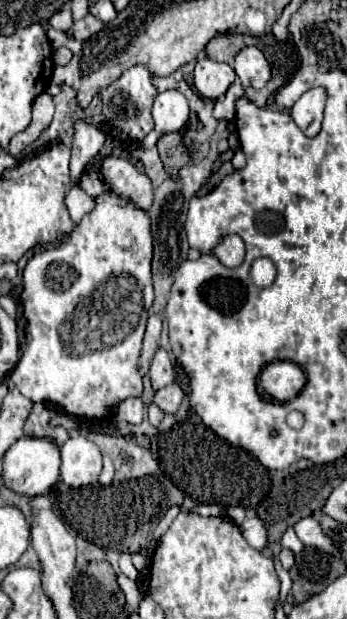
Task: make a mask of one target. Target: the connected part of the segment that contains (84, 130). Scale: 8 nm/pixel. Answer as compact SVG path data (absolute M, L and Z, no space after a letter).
M89 120L75 122L75 134L71 144L71 180L77 184L87 162L93 160L105 146L105 134Z

